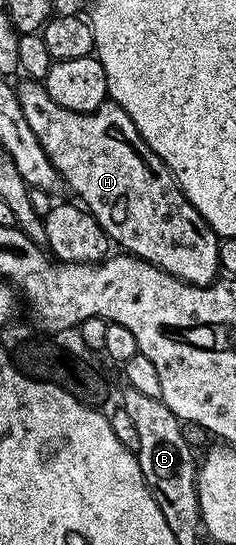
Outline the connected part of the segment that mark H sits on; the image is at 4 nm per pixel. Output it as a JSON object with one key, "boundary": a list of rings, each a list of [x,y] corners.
{"boundary":[[[30,79],[20,80],[17,85],[19,103],[33,135],[37,135],[37,143],[45,147],[45,155],[49,155],[49,163],[57,167],[64,186],[76,193],[83,208],[87,209],[101,223],[112,242],[120,245],[132,257],[164,269],[169,275],[180,277],[190,285],[210,285],[220,276],[219,243],[220,237],[213,227],[201,219],[197,207],[185,199],[175,181],[175,174],[169,171],[166,163],[154,153],[141,139],[137,127],[133,127],[133,119],[121,111],[121,107],[108,103],[97,107],[92,113],[69,111],[53,99],[49,99],[46,84]]]}

